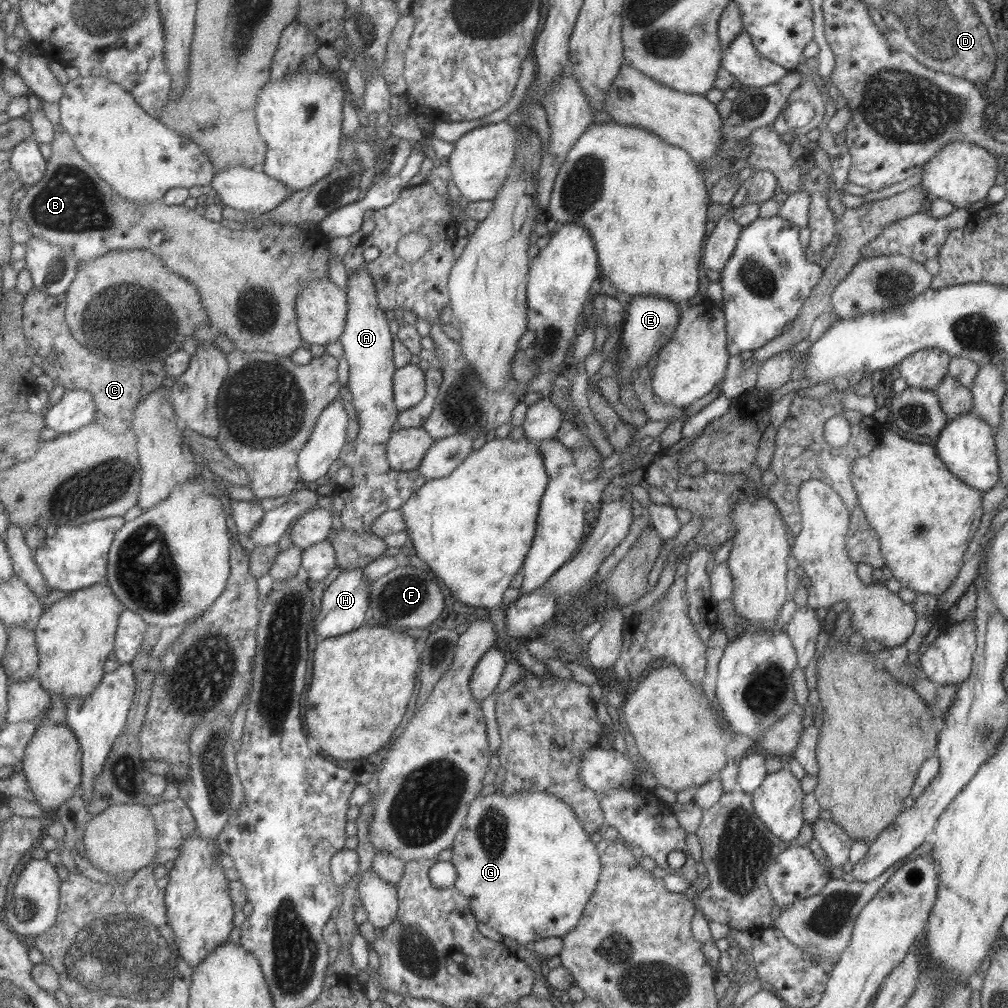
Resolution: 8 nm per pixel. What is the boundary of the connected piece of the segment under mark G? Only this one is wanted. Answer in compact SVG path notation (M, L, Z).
M527 789L505 796L501 790L495 790L489 795L477 795L469 803L468 811L463 819L461 828L457 831L450 846L452 850L450 861L455 867L456 872L454 888L465 898L475 921L477 923L487 924L489 928L501 934L503 938L512 938L521 945L536 942L536 940L542 938L549 938L549 936L562 938L565 934L569 933L569 930L573 930L577 926L577 922L581 918L581 914L583 914L589 898L593 895L597 878L599 878L599 857L596 851L596 845L591 842L589 835L588 832L583 830L581 823L569 808L569 805L566 805L560 798L554 797L545 791Z

